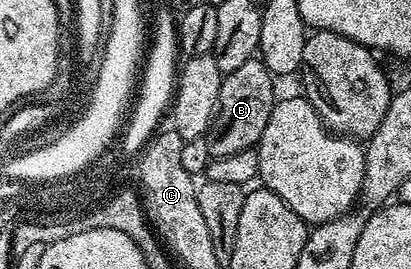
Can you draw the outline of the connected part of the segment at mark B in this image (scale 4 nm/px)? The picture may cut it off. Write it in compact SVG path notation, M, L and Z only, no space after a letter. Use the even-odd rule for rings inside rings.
M259 57L246 60L246 64L221 77L216 117L206 135L212 158L234 156L234 152L251 150L259 143L262 132L266 132L266 120L270 120L270 112L278 101L276 86L272 82L275 82L274 75Z

